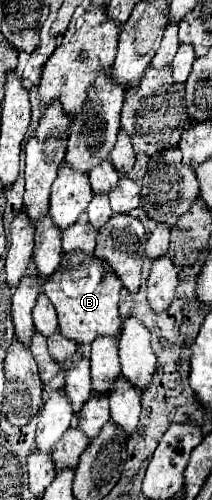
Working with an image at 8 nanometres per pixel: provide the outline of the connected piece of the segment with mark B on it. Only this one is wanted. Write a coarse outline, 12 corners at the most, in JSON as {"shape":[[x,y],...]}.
{"shape":[[66,252],[42,284],[60,332],[118,336],[122,282],[106,260]]}

